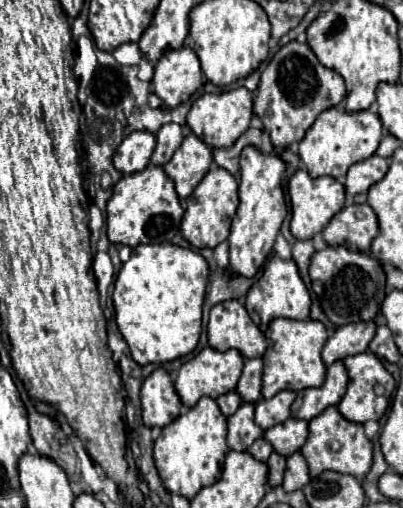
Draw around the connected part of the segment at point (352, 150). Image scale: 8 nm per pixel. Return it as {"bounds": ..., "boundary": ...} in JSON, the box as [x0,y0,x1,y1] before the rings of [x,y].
{"bounds":[299,106,381,178],"boundary":[[[333,106],[323,110],[319,118],[313,122],[313,126],[305,132],[303,140],[299,142],[299,156],[305,162],[311,176],[343,178],[351,164],[375,154],[381,140],[381,132],[381,120],[371,110],[345,112],[339,106]]]}

